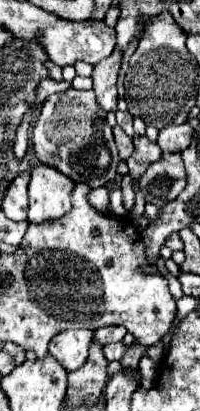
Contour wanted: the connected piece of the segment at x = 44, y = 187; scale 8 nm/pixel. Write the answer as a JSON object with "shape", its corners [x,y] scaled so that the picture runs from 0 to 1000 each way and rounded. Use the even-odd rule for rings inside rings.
{"shape":[[[185,397],[145,440],[145,538],[205,543],[345,518],[365,455],[375,445],[325,436],[305,416],[265,416],[265,406]]]}

